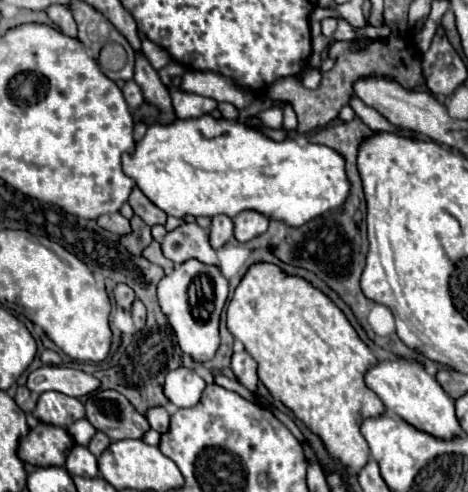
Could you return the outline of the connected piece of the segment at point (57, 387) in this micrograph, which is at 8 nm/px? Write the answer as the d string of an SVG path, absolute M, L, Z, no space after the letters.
M48 364L48 366L40 366L38 370L28 374L26 386L30 388L30 392L36 392L36 394L54 390L54 392L62 392L66 396L80 398L80 396L86 396L92 390L96 390L100 386L100 382L92 374L86 374L82 370Z

